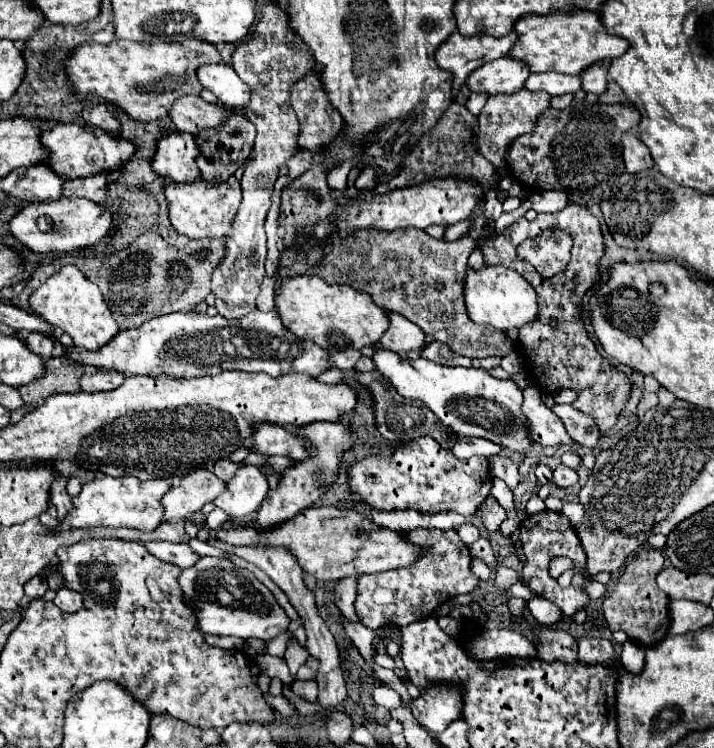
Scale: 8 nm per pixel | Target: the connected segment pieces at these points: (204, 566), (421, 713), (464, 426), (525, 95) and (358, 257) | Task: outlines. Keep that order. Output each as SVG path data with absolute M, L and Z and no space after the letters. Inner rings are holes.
M206 556L178 576L184 592L184 602L196 616L196 628L202 634L262 638L272 640L290 626L290 618L278 606L274 594L250 572L234 566L230 560Z
M434 686L426 688L416 699L412 699L411 712L424 728L432 732L442 732L448 724L460 718L462 696L458 688Z
M376 350L372 360L374 360L378 372L382 372L386 378L390 378L390 382L394 384L398 394L402 394L406 398L422 400L442 420L442 424L450 426L458 436L480 436L494 444L500 444L502 448L508 448L508 450L520 452L520 454L528 452L534 446L530 436L526 438L526 416L522 416L522 390L512 380L492 378L482 368L462 368L462 366L450 368L450 366L434 364L424 358L410 362L410 360L402 360L396 352L390 352L390 350Z
M526 88L512 92L512 94L498 94L490 96L484 104L482 112L478 114L480 130L478 130L478 148L484 158L488 158L496 168L502 168L506 162L506 148L510 148L512 140L532 132L534 124L538 124L538 116L550 108L550 96L546 92L530 92Z
M480 216L472 222L470 230L454 242L436 240L424 230L416 228L392 232L376 228L360 228L350 232L342 230L332 240L330 254L320 266L320 276L328 284L350 284L362 292L368 292L378 306L390 312L400 312L436 342L448 344L458 354L476 352L476 336L488 330L482 330L482 326L468 318L462 298L462 278L468 256L480 238L490 236L492 228L494 220Z

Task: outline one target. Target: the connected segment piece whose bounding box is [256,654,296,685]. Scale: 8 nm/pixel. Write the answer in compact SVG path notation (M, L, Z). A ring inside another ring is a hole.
M263 654L256 658L256 663L262 673L268 675L270 678L277 677L288 685L296 680L289 672L288 666L283 658Z

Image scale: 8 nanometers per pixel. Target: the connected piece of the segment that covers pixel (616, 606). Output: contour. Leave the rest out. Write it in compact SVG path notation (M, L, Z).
M642 550L624 568L622 582L618 584L622 586L622 594L616 594L618 588L614 588L614 594L608 594L602 604L604 618L612 632L624 630L628 638L638 640L638 644L642 646L654 646L664 640L664 636L670 630L670 614L668 614L670 598L656 584L656 574L662 570L662 566L664 566L664 556L660 554L660 550Z

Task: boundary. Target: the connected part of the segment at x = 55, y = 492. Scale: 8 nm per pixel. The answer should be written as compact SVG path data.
M60 476L54 480L54 484L50 488L50 500L58 508L58 520L62 520L62 516L66 516L66 512L70 512L70 504L72 504L72 498L66 492L66 482L68 480L64 476Z

